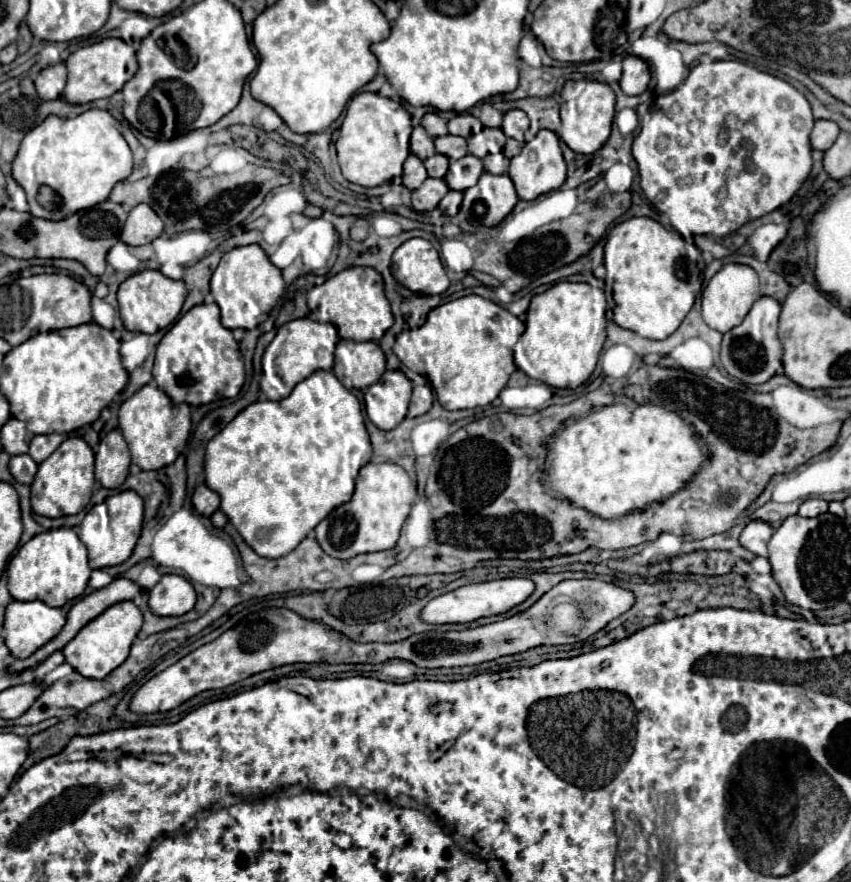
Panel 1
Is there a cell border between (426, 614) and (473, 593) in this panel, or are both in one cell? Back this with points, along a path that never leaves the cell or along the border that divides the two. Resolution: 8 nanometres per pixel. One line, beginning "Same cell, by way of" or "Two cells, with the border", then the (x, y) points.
Same cell, by way of (454, 603)

